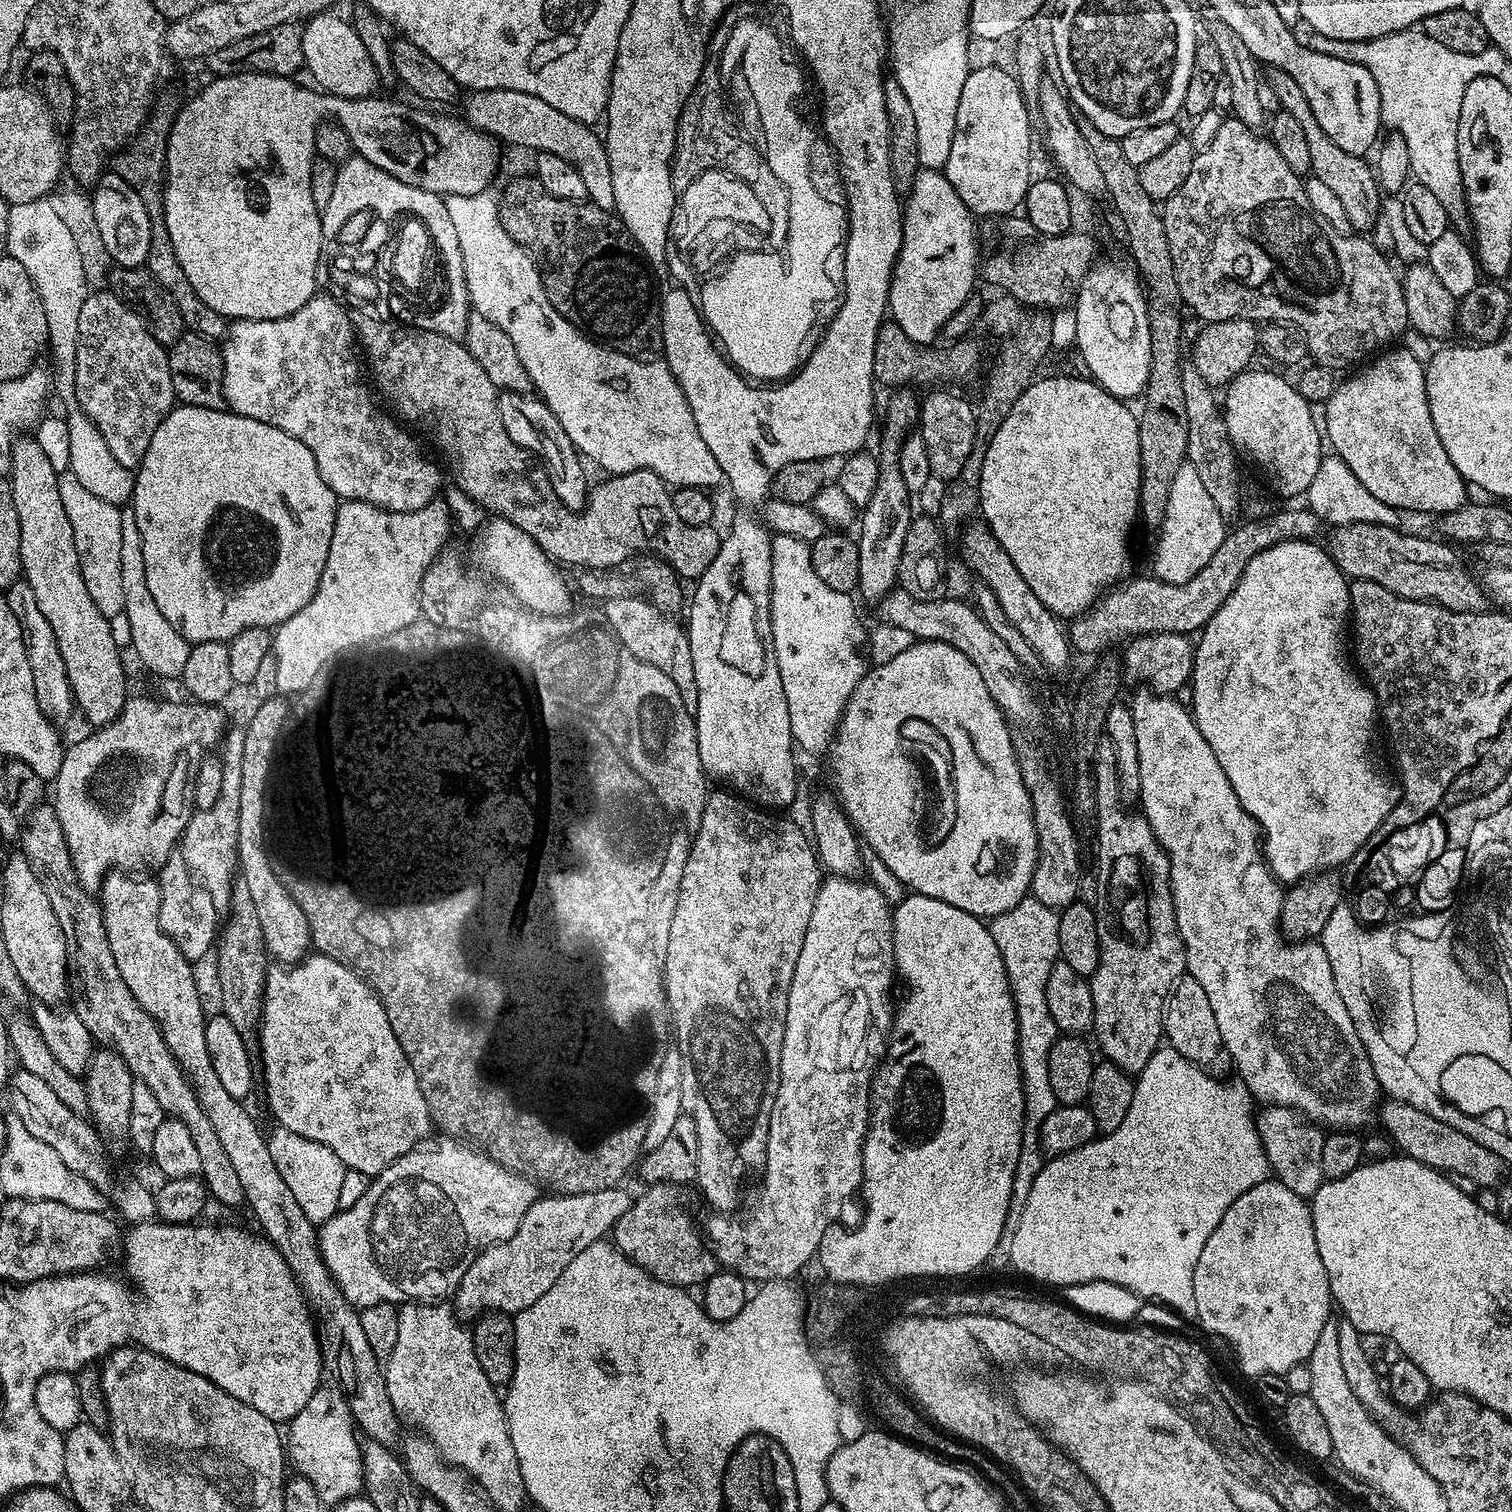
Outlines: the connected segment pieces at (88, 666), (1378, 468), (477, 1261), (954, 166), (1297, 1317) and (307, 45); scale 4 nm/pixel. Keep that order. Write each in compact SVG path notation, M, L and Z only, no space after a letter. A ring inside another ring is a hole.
M21 434L12 443L10 479L14 490L14 507L18 510L18 526L22 526L22 579L30 586L30 590L34 590L38 610L42 610L46 622L50 622L50 630L54 630L58 650L62 650L62 662L68 671L75 707L92 726L103 726L123 710L124 702L130 696L130 680L120 660L122 650L114 644L109 617L104 616L102 610L94 606L94 602L90 602L90 593L86 590L86 582L82 578L78 562L78 550L74 546L74 530L70 530L70 518L66 518L66 509L58 494L60 477L58 471L50 466L50 461L36 441L35 435Z
M1395 348L1388 350L1393 352L1380 354L1385 356L1377 355L1364 366L1369 368L1361 367L1361 372L1350 377L1345 384L1344 381L1337 383L1334 394L1330 394L1328 403L1322 408L1325 412L1322 428L1327 443L1328 440L1332 443L1331 451L1344 459L1346 466L1354 470L1354 478L1358 478L1358 482L1378 498L1378 502L1386 502L1386 506L1391 508L1425 514L1453 512L1469 499L1469 485L1458 474L1454 462L1450 462L1450 454L1446 454L1442 447L1442 438L1438 438L1438 430L1434 430L1434 418L1430 418L1426 398L1425 365L1410 349Z
M623 1186L593 1192L579 1192L573 1196L547 1195L541 1195L530 1206L530 1210L526 1210L518 1230L514 1230L510 1238L481 1252L474 1258L470 1270L462 1274L462 1282L454 1293L454 1308L461 1317L479 1318L486 1310L515 1314L534 1306L534 1302L538 1302L538 1298L542 1298L546 1290L550 1290L550 1286L558 1282L558 1274L562 1274L562 1270L566 1270L566 1266L570 1266L570 1262L574 1262L574 1258L578 1258L578 1254L582 1254L586 1246L605 1239L611 1233L618 1218L622 1218L622 1214L626 1214L626 1210L632 1208L634 1201L633 1193L628 1193Z
M988 64L985 68L973 67L969 71L968 77L966 78L966 86L962 86L962 98L958 98L958 114L956 115L956 125L954 126L954 142L950 142L950 154L942 166L942 171L950 182L950 186L954 186L954 191L957 192L958 198L962 198L962 202L966 202L966 206L972 212L973 217L1006 216L1015 213L1023 205L1024 195L1028 193L1028 185L1034 179L1034 173L1032 173L1032 124L1028 119L1030 119L1030 113L1027 106L1024 105L1024 99L1020 93L1020 87L1018 86L1015 75L1009 69L1007 72L1004 68L995 68L994 65Z
M1275 1178L1263 1180L1254 1190L1246 1190L1226 1214L1222 1214L1222 1222L1206 1238L1206 1246L1202 1246L1202 1254L1198 1254L1198 1266L1194 1266L1194 1297L1196 1314L1195 1319L1200 1320L1200 1324L1208 1332L1213 1332L1216 1336L1221 1336L1228 1344L1236 1347L1236 1360L1240 1363L1240 1368L1249 1378L1255 1378L1264 1374L1276 1374L1283 1376L1294 1366L1305 1363L1314 1350L1318 1342L1318 1334L1322 1334L1322 1326L1330 1322L1328 1316L1334 1312L1334 1301L1330 1282L1326 1274L1326 1266L1322 1266L1322 1258L1318 1255L1318 1242L1314 1242L1314 1226L1312 1225L1312 1209L1309 1201L1305 1197L1294 1194L1287 1186L1282 1186L1282 1182Z
M335 11L320 12L317 16L309 16L302 28L302 54L304 68L329 96L341 101L371 96L377 91L376 70L370 54L366 54L366 46L362 46L362 38L352 29L351 23Z

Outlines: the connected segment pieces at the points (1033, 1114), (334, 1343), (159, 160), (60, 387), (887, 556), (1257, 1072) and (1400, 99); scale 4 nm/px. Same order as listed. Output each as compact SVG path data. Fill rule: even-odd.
M1025 896L1014 910L1006 910L1002 914L991 917L990 927L994 942L998 942L998 950L1002 954L1002 962L1006 966L1006 974L1010 982L1010 990L1016 1007L1016 1021L1018 1022L1018 1058L1020 1059L1020 1073L1024 1087L1024 1133L1022 1134L1022 1150L1018 1154L1018 1166L1014 1170L1014 1186L1012 1195L1014 1199L1008 1208L1008 1225L1015 1227L1021 1217L1022 1206L1026 1202L1026 1194L1030 1194L1030 1186L1034 1186L1034 1178L1038 1178L1038 1170L1046 1162L1040 1151L1040 1131L1042 1122L1046 1122L1046 1114L1050 1114L1058 1103L1050 1086L1050 1074L1047 1066L1050 1064L1050 1050L1057 1042L1058 1029L1054 1018L1050 1018L1050 1006L1046 1006L1046 978L1050 970L1060 960L1060 947L1058 946L1058 922L1060 912L1057 909L1038 902L1035 896Z
M113 870L104 877L98 893L110 954L114 954L114 966L118 966L118 974L122 974L122 982L130 986L130 994L134 994L138 1006L142 1006L160 1028L165 1046L192 1085L201 1110L210 1120L214 1134L218 1134L218 1142L222 1142L234 1166L234 1174L238 1174L244 1204L260 1223L259 1231L275 1246L278 1254L282 1254L286 1266L290 1266L300 1293L318 1321L324 1371L337 1380L333 1381L348 1397L348 1409L352 1411L357 1429L376 1443L392 1446L396 1439L396 1443L401 1439L402 1422L394 1402L390 1402L382 1362L371 1350L369 1339L362 1330L360 1312L349 1304L344 1291L330 1274L320 1253L317 1225L302 1212L294 1194L290 1194L290 1186L286 1186L282 1174L278 1174L278 1166L274 1166L274 1158L270 1158L265 1133L260 1133L255 1118L244 1109L245 1105L230 1098L222 1087L214 1062L210 1062L210 1050L206 1050L206 1011L200 1005L200 988L192 973L193 965L162 930L159 883L155 879L139 880L136 876L139 875Z
M172 100L155 101L146 123L136 139L123 150L115 153L110 160L111 171L117 172L122 182L134 186L138 198L142 198L142 206L146 206L146 214L150 214L150 254L146 265L149 274L174 298L174 306L178 306L178 314L182 314L182 322L189 332L196 332L208 340L216 342L228 331L229 321L218 310L210 310L202 298L198 298L194 286L190 286L190 278L182 274L182 265L178 263L178 254L174 254L174 242L170 242L170 230L166 230L166 214L164 213L164 182L168 166L168 132L176 121L178 104Z
M48 198L34 202L14 204L8 210L7 255L18 258L19 264L34 282L46 310L48 327L47 347L52 348L52 358L56 362L54 392L70 406L76 404L76 383L74 382L74 354L78 338L78 314L82 302L90 288L85 283L82 261L78 255L77 244L65 223L57 217Z
M896 390L889 395L892 397L888 400L888 417L884 420L884 437L880 440L881 452L878 452L878 486L874 486L874 498L870 498L858 516L858 596L861 601L878 602L897 587L898 558L902 558L902 542L906 542L906 530L914 519L914 500L899 470L900 448L907 437L913 435L920 418L920 400L912 392L915 391Z
M1151 690L1136 692L1130 701L1133 716L1135 741L1138 742L1138 763L1141 788L1138 795L1142 815L1154 830L1156 841L1166 850L1170 862L1170 886L1174 898L1174 914L1178 922L1178 934L1186 950L1187 975L1192 976L1206 990L1206 998L1210 998L1210 1007L1214 1009L1214 1018L1218 1018L1218 1031L1222 1033L1224 1049L1228 1051L1231 1063L1236 1063L1235 1075L1246 1085L1249 1093L1261 1105L1278 1108L1292 1108L1299 1112L1305 1120L1324 1130L1361 1130L1378 1116L1378 1101L1382 1096L1382 1080L1376 1077L1372 1069L1373 1057L1369 1056L1364 1043L1358 1038L1358 1030L1354 1026L1354 1018L1350 1018L1345 993L1336 985L1337 969L1330 962L1326 950L1316 940L1289 942L1280 927L1280 911L1284 901L1285 889L1279 880L1272 875L1268 861L1262 851L1262 833L1256 819L1238 802L1238 794L1234 794L1234 786L1230 786L1230 778L1226 778L1226 770L1218 766L1218 758L1214 758L1214 750L1210 750L1210 742L1202 738L1202 730L1198 730L1196 720L1187 707L1184 708L1172 694L1161 694Z
M1422 30L1386 34L1373 40L1339 40L1309 35L1306 43L1318 54L1346 58L1370 70L1378 82L1380 122L1385 129L1402 134L1409 151L1409 166L1415 183L1426 186L1442 202L1453 229L1466 224L1466 205L1462 174L1458 166L1458 118L1462 110L1462 94L1466 86L1479 76L1500 76L1506 67L1504 55L1489 46L1482 54L1458 54L1434 42Z

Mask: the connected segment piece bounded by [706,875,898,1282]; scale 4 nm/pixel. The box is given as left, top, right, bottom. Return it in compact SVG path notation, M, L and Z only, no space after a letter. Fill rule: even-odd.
M829 875L821 883L816 901L814 914L810 914L810 926L806 926L806 938L802 942L802 954L798 954L798 966L794 966L794 978L788 991L786 1006L786 1030L782 1038L784 1054L784 1082L781 1084L780 1100L777 1101L776 1113L772 1118L771 1144L769 1144L769 1159L762 1174L768 1179L765 1189L758 1189L751 1197L750 1203L743 1209L744 1220L735 1220L732 1214L712 1214L706 1228L706 1240L716 1256L716 1263L721 1269L734 1272L748 1282L763 1282L766 1280L789 1280L807 1266L819 1253L826 1230L836 1225L855 1228L864 1218L864 1209L858 1199L864 1182L862 1170L862 1150L864 1139L870 1123L870 1105L872 1102L872 1080L876 1077L876 1067L884 1058L890 1043L890 1033L894 1023L894 1000L892 1004L892 979L897 979L896 959L892 945L892 913L893 905L889 904L884 893L875 884L864 878Z

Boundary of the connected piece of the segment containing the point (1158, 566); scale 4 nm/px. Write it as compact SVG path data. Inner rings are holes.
M1170 496L1166 502L1166 518L1162 522L1156 540L1156 557L1152 560L1151 571L1155 579L1167 584L1190 582L1210 558L1222 546L1226 522L1214 506L1210 496ZM1156 571L1156 572L1155 572Z

